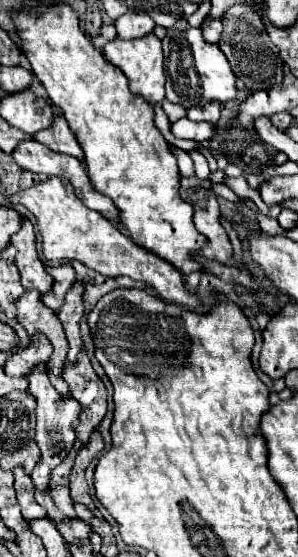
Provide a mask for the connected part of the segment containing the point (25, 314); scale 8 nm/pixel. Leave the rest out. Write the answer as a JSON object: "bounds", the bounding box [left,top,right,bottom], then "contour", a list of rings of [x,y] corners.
{"bounds":[16,290,68,394],"contour":[[[30,290],[30,292],[24,292],[16,300],[16,320],[28,330],[28,334],[34,334],[36,330],[40,330],[52,342],[54,350],[48,360],[48,376],[50,376],[52,386],[60,394],[68,394],[68,384],[62,380],[62,368],[64,368],[64,360],[66,360],[66,352],[68,352],[68,340],[64,336],[64,328],[56,316],[56,312],[52,312],[50,308],[44,306],[38,290]]]}

